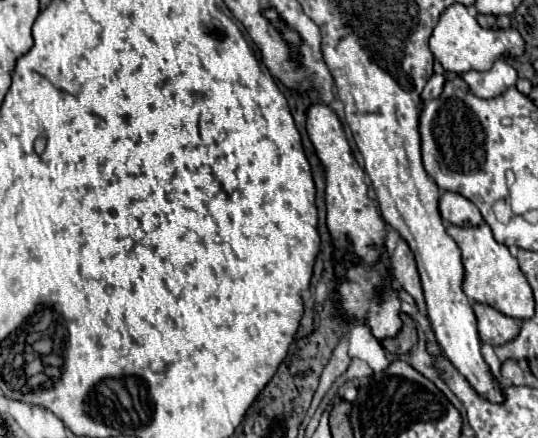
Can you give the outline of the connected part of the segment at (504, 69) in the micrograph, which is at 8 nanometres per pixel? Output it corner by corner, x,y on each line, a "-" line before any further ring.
498,59
490,71
478,73
478,71
468,71
462,75
462,79
468,83
470,91
476,97
482,99
490,99
490,97
498,97
500,93
504,93
508,87
512,87
516,83
516,71
504,61

